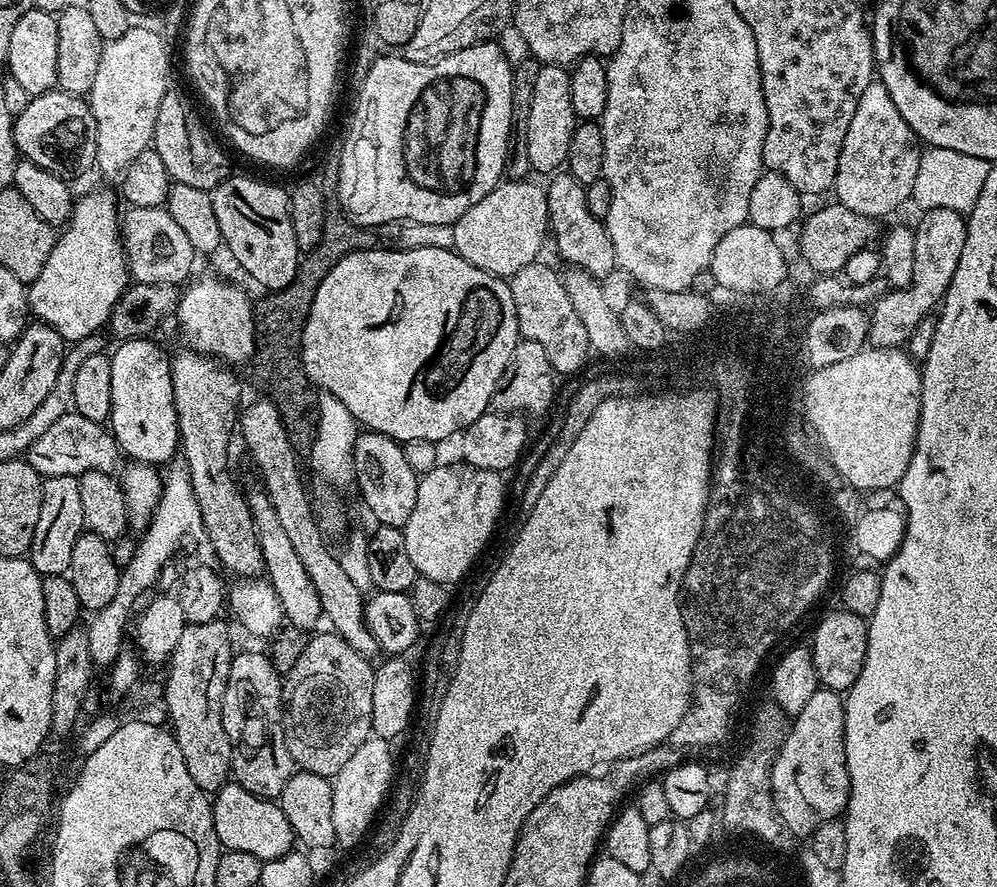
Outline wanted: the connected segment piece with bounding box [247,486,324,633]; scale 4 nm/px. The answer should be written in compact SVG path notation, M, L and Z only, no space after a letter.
M256 486L253 492L247 493L247 497L250 514L254 518L254 530L258 534L258 546L262 550L266 579L274 586L278 600L282 602L284 619L289 625L311 633L317 627L315 624L324 616L324 607L318 598L318 590L314 590L314 582L310 574L306 574L306 566L302 566L302 558L298 558L298 553L286 535L282 521L278 519L278 514L270 498L264 493L263 487Z

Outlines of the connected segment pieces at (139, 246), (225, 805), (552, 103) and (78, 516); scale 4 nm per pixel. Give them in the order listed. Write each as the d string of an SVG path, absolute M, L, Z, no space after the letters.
M138 206L129 207L127 211L120 221L120 235L124 241L124 256L128 259L129 277L135 283L183 285L193 275L192 263L198 260L198 253L190 246L178 222L170 218L167 207Z
M229 782L215 792L211 802L214 830L225 849L246 850L246 854L254 854L254 858L263 861L282 858L287 852L293 851L292 827L290 822L286 822L286 814L276 800L255 796L241 784Z
M541 64L538 79L534 81L534 94L527 97L528 121L524 124L524 152L536 172L555 173L568 162L570 138L577 126L574 106L570 106L571 71L558 64Z
M50 476L44 480L42 510L38 514L38 526L34 526L34 538L30 559L34 570L41 577L63 576L70 566L70 553L80 533L85 531L82 514L82 494L78 494L79 479L75 476Z

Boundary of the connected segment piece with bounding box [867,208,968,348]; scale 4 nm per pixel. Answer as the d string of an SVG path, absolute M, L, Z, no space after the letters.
M930 208L914 224L914 276L905 288L892 288L871 305L868 316L867 343L873 348L900 348L907 345L918 322L929 317L943 300L950 286L950 278L962 256L968 226L963 212Z

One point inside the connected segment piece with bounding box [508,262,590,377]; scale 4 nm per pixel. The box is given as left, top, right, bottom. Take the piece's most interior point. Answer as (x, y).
(545, 314)

